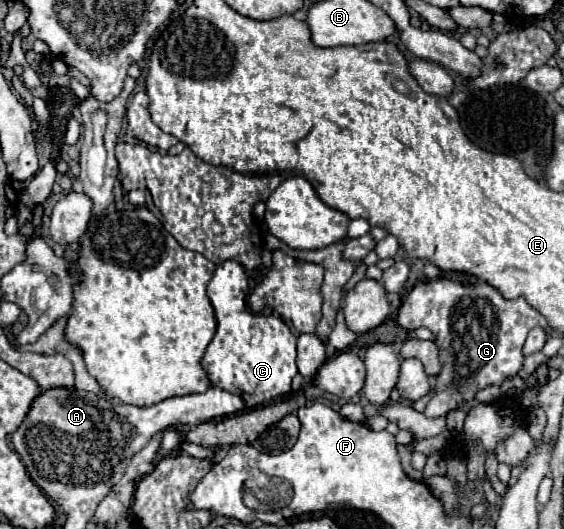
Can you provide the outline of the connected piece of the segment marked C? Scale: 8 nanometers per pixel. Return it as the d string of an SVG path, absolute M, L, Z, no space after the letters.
M225 261L217 267L213 279L207 285L207 295L215 307L215 317L217 317L217 333L213 341L207 347L207 353L203 357L203 367L211 379L211 385L221 387L225 391L237 393L243 397L247 407L257 407L271 403L279 395L285 395L291 391L291 379L297 375L297 365L295 365L295 341L297 337L291 333L291 329L283 323L279 317L263 317L259 313L251 313L247 307L247 295L249 295L249 283L247 275L241 263L235 261Z

